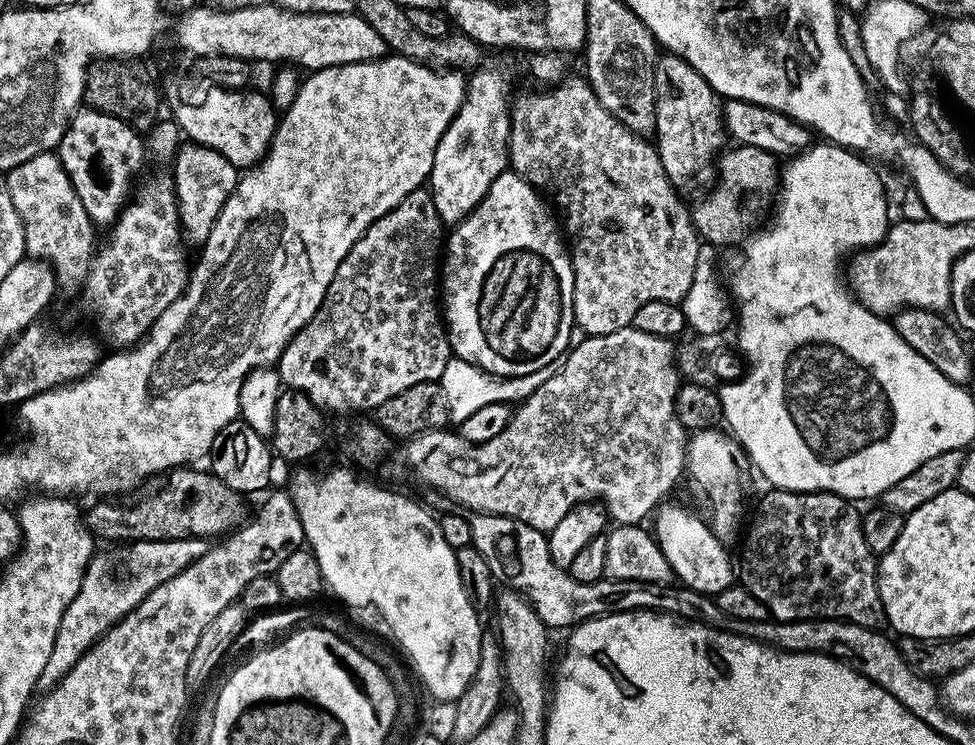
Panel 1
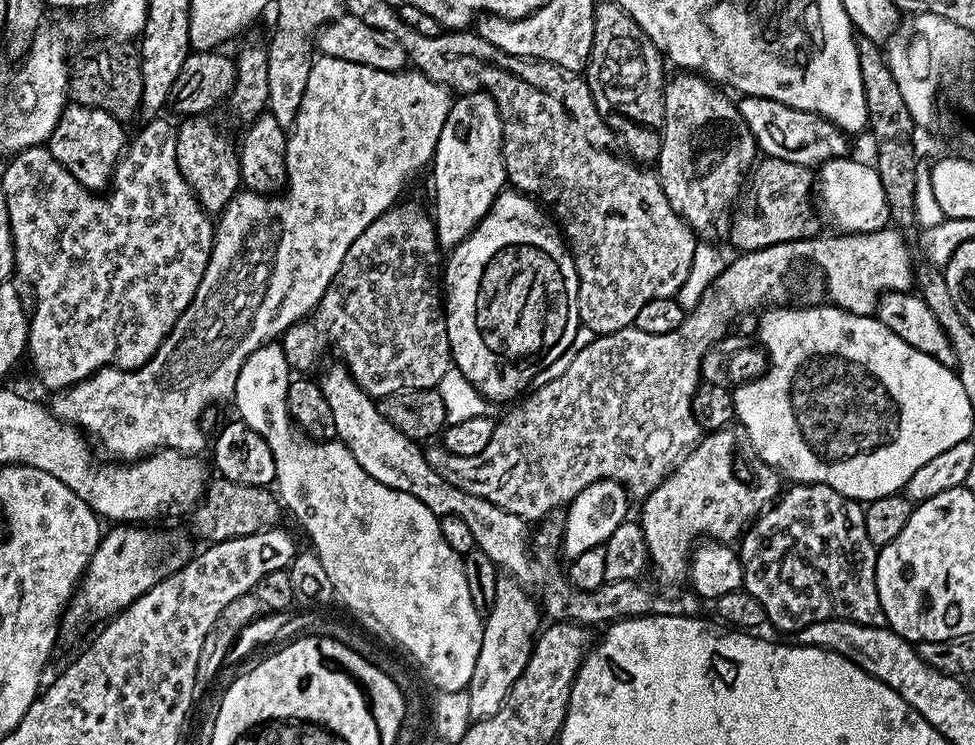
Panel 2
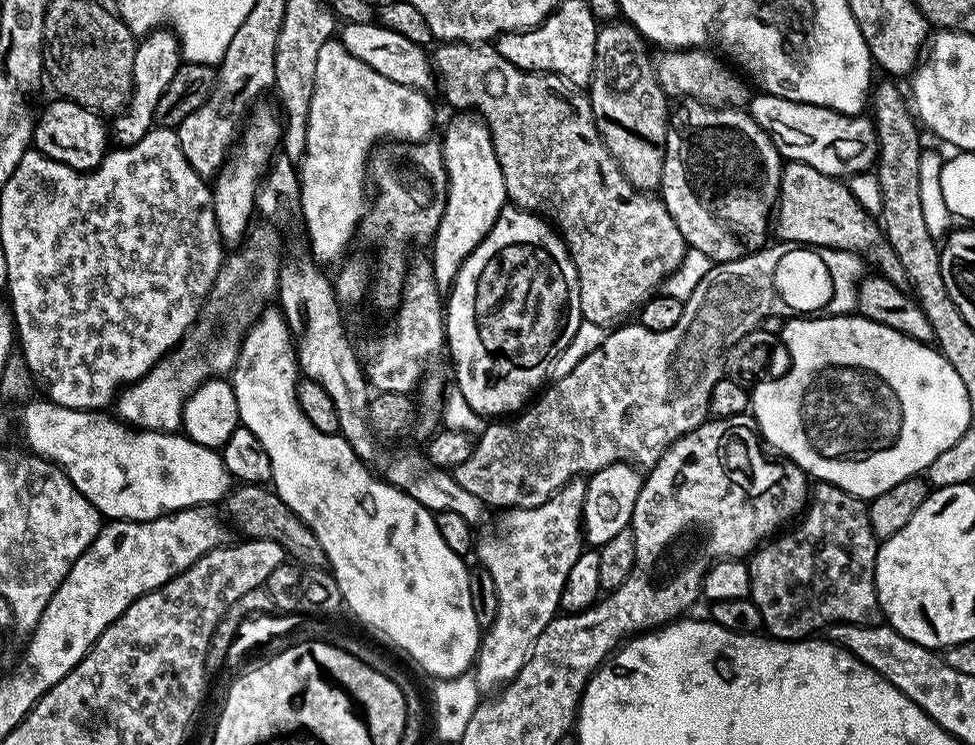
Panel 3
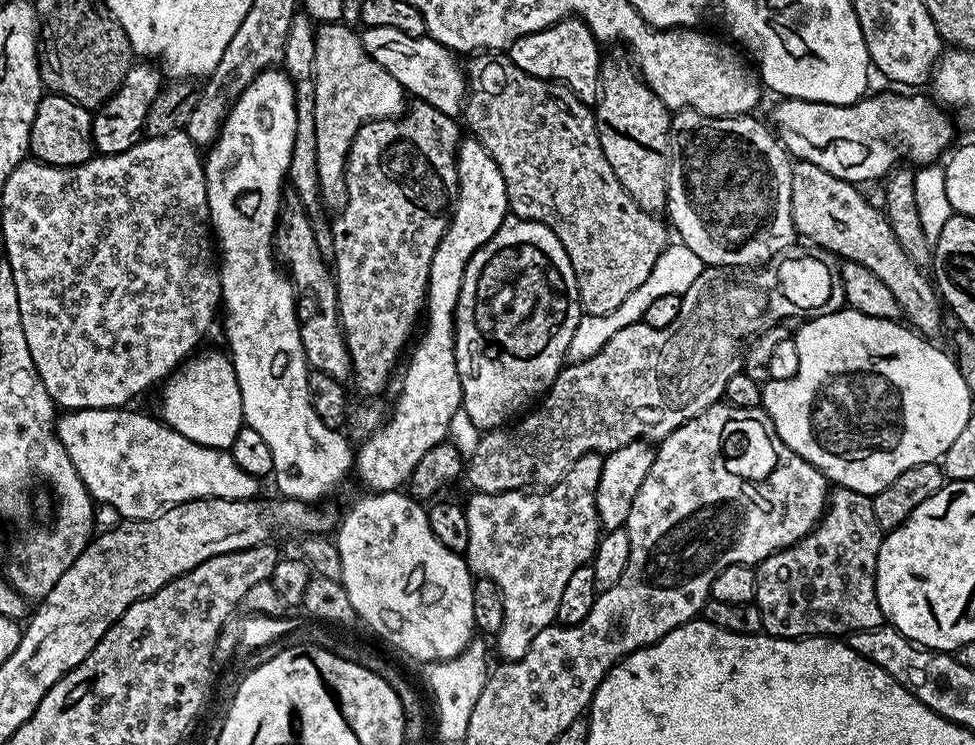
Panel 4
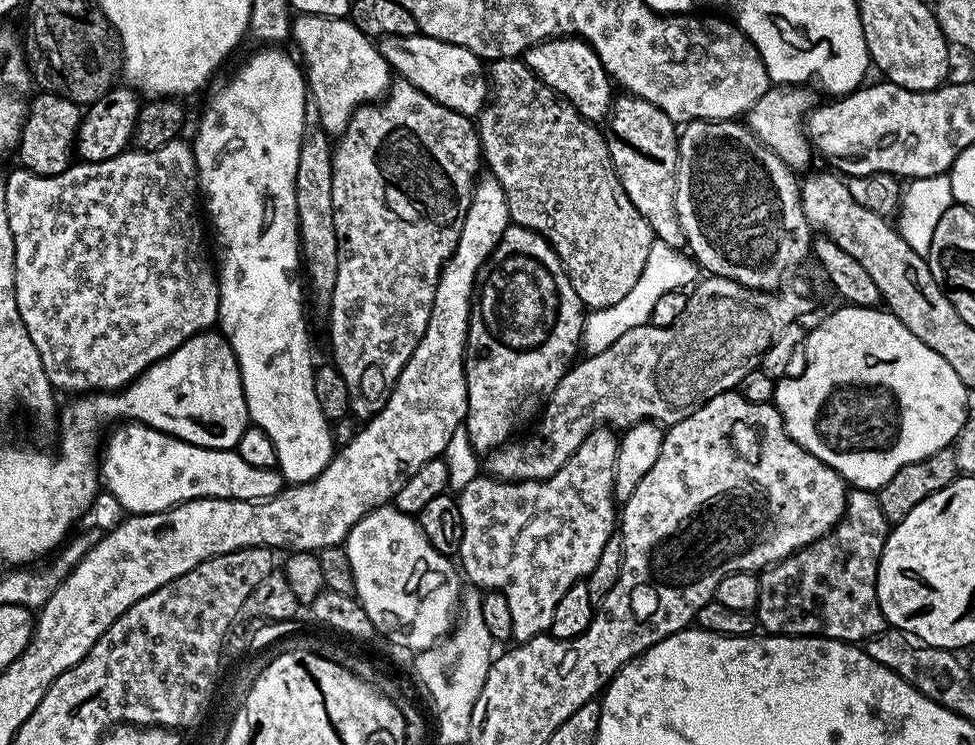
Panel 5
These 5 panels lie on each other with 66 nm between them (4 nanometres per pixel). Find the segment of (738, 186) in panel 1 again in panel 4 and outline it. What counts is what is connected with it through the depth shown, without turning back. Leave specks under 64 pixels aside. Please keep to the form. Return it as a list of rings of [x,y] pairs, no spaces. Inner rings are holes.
[[[796,160],[792,165],[792,177],[790,178],[790,206],[797,237],[804,239],[805,236],[810,243],[817,244],[818,247],[840,256],[841,261],[858,262],[866,266],[870,274],[878,274],[878,279],[885,284],[886,290],[894,294],[894,302],[898,302],[900,307],[900,316],[921,336],[936,338],[940,327],[944,324],[945,309],[942,307],[942,301],[929,273],[907,256],[894,236],[894,231],[891,230],[885,213],[879,207],[876,209],[860,192],[863,191],[857,185],[846,182],[842,178],[834,178],[834,174],[826,174],[826,170],[814,166],[814,162]]]

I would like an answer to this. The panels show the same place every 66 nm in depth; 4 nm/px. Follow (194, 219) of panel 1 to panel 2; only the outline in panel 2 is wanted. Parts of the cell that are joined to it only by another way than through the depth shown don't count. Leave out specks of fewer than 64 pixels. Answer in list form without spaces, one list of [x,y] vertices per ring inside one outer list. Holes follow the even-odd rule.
[[[194,116],[183,119],[176,131],[175,153],[178,168],[182,172],[199,204],[209,215],[224,211],[226,205],[239,191],[240,179],[239,153],[227,138],[208,120],[209,117]]]

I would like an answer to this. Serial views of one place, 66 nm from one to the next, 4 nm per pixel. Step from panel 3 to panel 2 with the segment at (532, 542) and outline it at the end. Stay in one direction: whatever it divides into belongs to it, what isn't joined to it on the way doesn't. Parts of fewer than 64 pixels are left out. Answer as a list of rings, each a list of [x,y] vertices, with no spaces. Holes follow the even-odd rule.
[[[500,576],[496,601],[483,621],[484,633],[478,650],[478,662],[474,662],[474,674],[466,689],[473,721],[485,720],[498,714],[514,682],[522,675],[529,658],[532,657],[534,637],[542,628],[542,612],[537,601],[533,597],[532,601],[527,595],[531,596],[521,585],[515,583],[511,576]]]

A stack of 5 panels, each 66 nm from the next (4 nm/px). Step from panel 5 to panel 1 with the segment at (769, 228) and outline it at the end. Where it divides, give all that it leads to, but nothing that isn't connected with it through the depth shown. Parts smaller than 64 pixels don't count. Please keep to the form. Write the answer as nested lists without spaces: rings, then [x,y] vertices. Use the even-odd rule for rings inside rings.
[[[660,54],[655,57],[654,90],[654,140],[668,181],[681,193],[692,192],[695,188],[707,189],[718,175],[718,157],[726,148],[721,97],[709,86],[706,78],[702,78],[702,74],[694,70],[694,66],[675,54]]]

